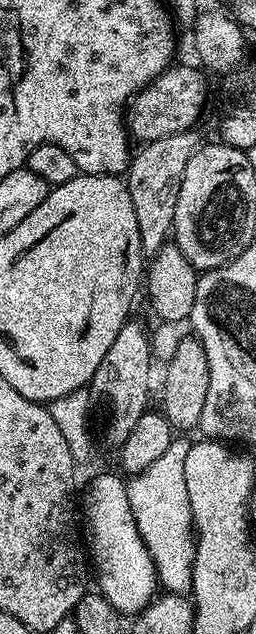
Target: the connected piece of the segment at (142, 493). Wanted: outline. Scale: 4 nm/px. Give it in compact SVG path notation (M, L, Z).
M171 438L164 457L148 465L126 484L126 499L132 505L134 525L148 549L150 561L158 570L158 582L167 592L182 587L182 499L188 499L188 485L184 485L184 457L188 457L191 440Z

